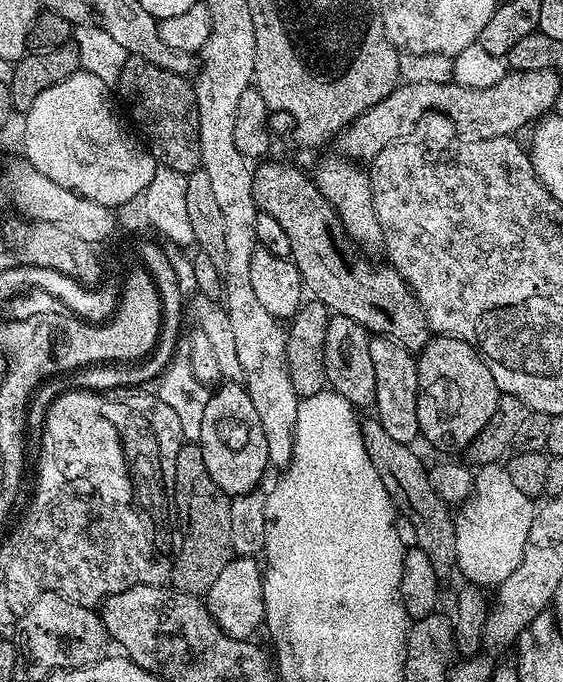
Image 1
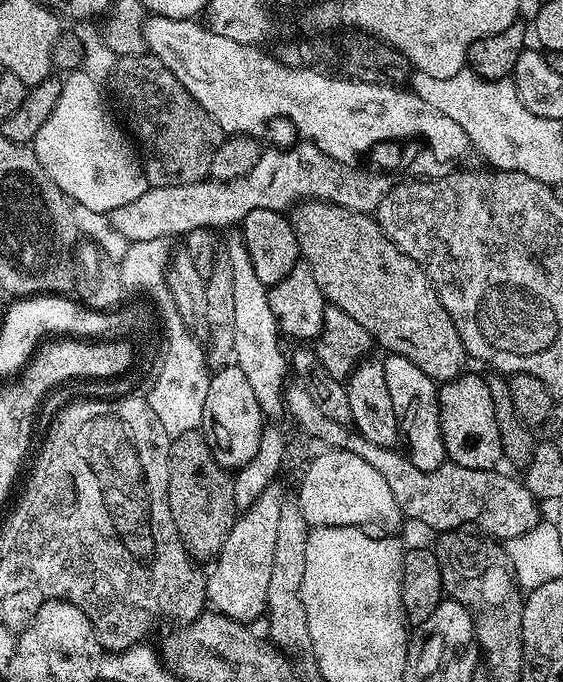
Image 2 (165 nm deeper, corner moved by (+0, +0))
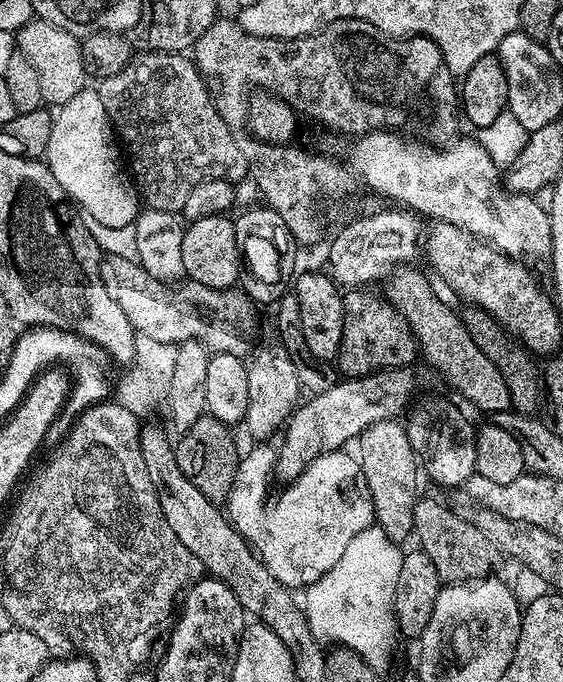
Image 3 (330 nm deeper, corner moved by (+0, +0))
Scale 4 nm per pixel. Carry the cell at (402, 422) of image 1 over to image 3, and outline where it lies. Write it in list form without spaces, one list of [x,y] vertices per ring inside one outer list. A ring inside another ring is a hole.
[[[432,396],[429,400],[417,399],[406,416],[410,446],[416,451],[419,463],[428,476],[444,488],[459,489],[471,476],[476,475],[476,437],[474,424],[464,417],[456,404]]]

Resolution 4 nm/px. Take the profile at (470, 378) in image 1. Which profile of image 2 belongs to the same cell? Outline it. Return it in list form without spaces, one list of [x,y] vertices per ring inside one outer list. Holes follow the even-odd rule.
[[[468,375],[455,376],[453,380],[441,383],[438,388],[440,429],[448,451],[447,459],[470,470],[492,470],[499,465],[496,463],[504,460],[502,434],[498,430],[494,398],[483,375],[481,377]]]

